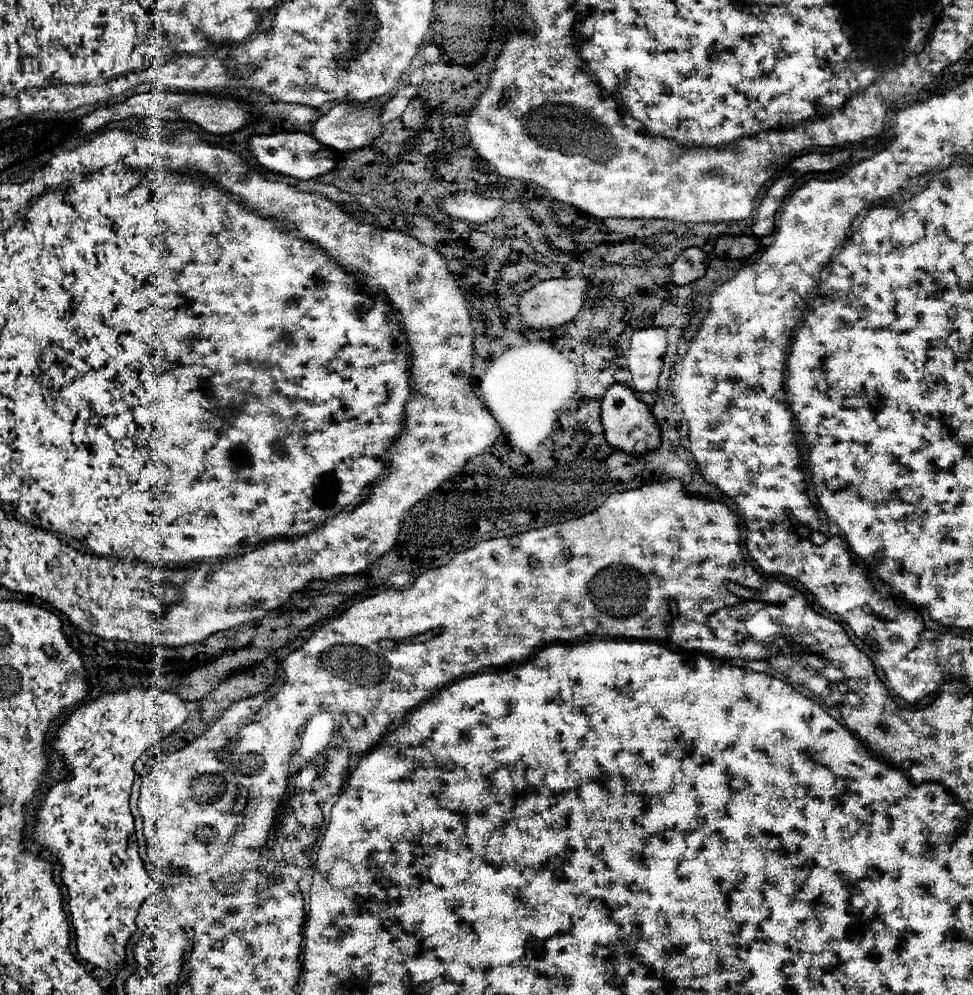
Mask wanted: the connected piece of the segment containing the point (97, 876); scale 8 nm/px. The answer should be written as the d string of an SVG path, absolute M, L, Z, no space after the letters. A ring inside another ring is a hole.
M131 688L129 692L105 694L81 708L77 708L57 732L55 750L65 758L69 766L69 780L55 784L41 802L35 826L35 838L41 846L49 848L63 864L63 884L69 890L69 906L73 916L73 928L77 936L77 952L83 960L97 968L113 972L117 964L125 960L125 944L135 932L135 916L141 902L153 894L159 886L147 874L143 860L137 854L133 816L129 810L129 794L135 778L135 760L165 736L170 736L185 720L187 706L173 692L161 692L157 688Z

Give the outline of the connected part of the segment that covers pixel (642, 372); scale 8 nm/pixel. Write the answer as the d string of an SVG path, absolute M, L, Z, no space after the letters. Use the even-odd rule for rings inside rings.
M661 328L637 330L631 336L627 362L629 362L629 372L633 376L633 388L637 392L657 392L665 348L667 340L665 340L665 330Z

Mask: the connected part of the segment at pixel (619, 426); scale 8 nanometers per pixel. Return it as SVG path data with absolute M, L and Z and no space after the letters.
M613 384L601 402L601 420L605 428L605 440L613 450L631 454L631 456L643 456L645 452L653 452L661 444L661 428L651 414L649 406L641 402L631 388L625 388L623 384Z

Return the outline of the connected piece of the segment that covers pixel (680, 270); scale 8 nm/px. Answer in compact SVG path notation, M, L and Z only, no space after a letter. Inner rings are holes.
M689 248L689 256L685 256L685 254L687 252L679 254L675 258L675 262L671 264L673 284L691 284L707 272L709 258L701 248Z

